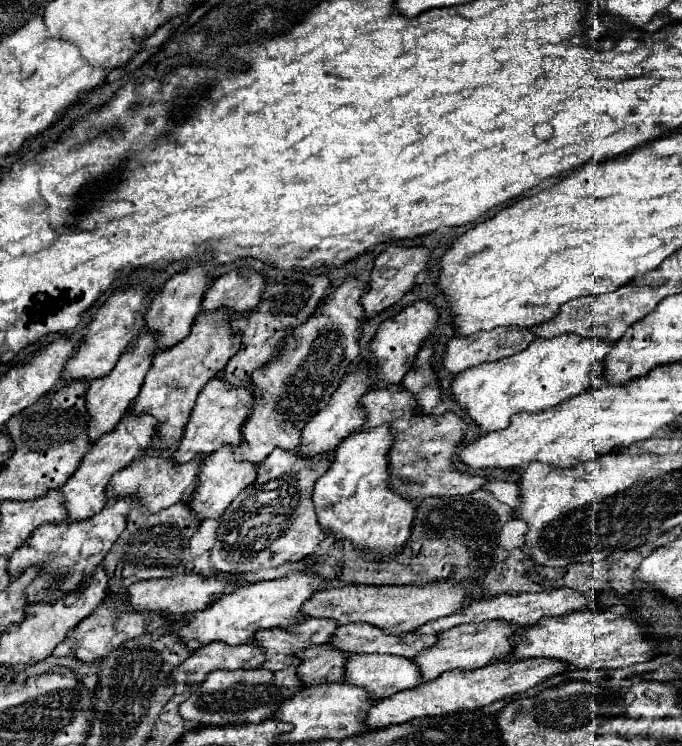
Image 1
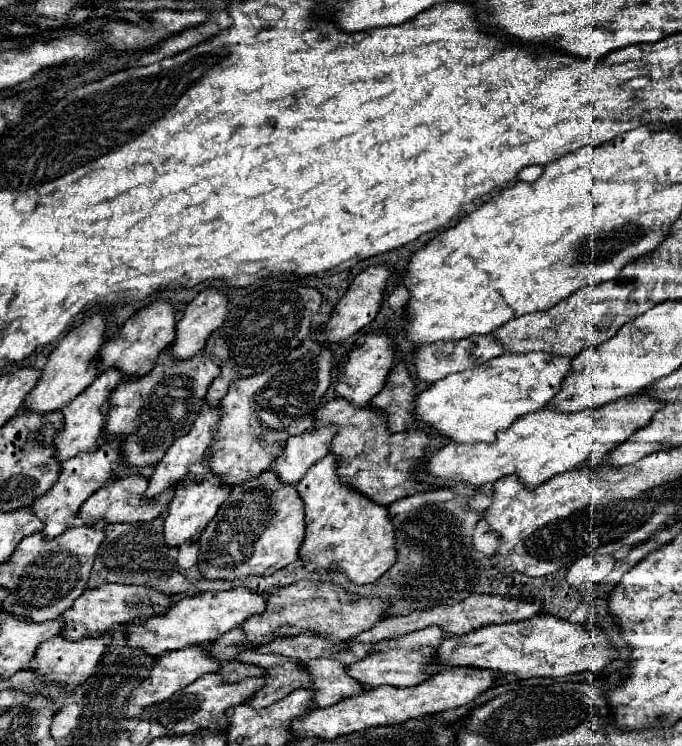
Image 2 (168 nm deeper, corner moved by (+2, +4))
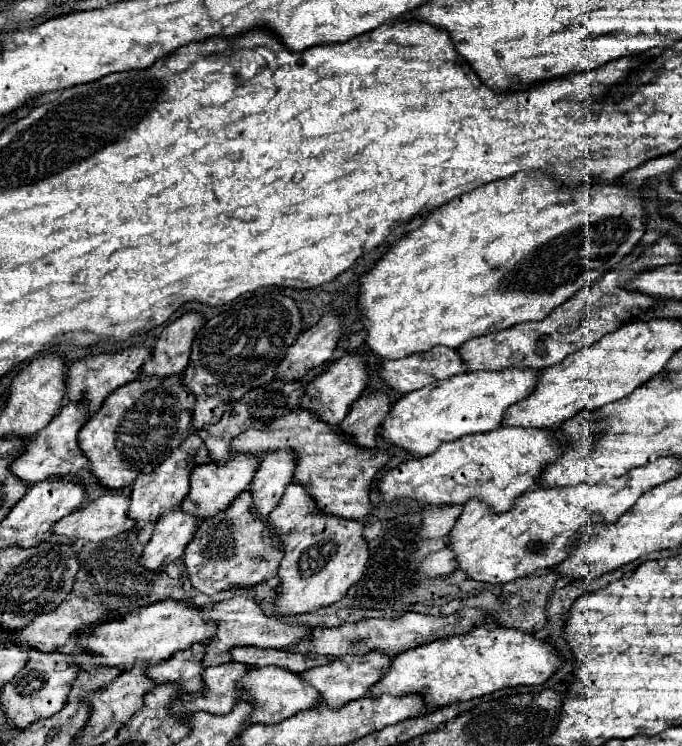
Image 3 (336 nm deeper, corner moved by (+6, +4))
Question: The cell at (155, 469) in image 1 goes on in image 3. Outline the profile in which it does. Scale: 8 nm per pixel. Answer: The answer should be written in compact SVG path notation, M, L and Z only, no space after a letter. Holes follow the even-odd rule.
M111 490L111 492L103 494L101 498L93 500L89 506L79 508L79 510L71 512L69 516L65 516L63 520L59 520L57 524L53 524L53 532L63 534L63 536L69 536L71 540L81 538L81 540L85 540L85 542L101 542L101 540L105 540L105 538L117 536L119 532L133 530L133 528L135 528L135 520L127 516L129 502L131 502L129 496L121 494L119 490Z

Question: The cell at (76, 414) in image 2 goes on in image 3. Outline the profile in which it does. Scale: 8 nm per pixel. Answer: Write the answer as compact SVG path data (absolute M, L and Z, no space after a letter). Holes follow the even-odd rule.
M67 402L59 410L59 414L41 432L35 434L33 442L29 442L25 452L13 462L13 474L21 476L21 480L25 480L31 486L31 484L41 482L45 478L69 476L69 474L75 474L81 468L85 468L89 464L89 460L81 452L79 442L77 442L77 432L85 424L85 420L87 420L85 404L81 404L81 402Z

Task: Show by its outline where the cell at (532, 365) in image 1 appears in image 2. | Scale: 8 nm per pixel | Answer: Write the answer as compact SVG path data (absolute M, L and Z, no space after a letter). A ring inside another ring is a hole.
M545 352L501 354L477 368L433 382L415 398L413 418L457 444L495 440L495 432L509 428L525 414L545 408L549 398L559 392L569 364L571 358L549 356Z

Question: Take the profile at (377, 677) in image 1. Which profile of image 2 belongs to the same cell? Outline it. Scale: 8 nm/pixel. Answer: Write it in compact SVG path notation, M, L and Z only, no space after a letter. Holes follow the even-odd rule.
M319 658L319 660L307 660L303 664L305 670L309 670L313 684L313 708L325 708L331 704L337 704L343 698L349 698L353 694L363 692L363 686L355 682L345 666L339 660L333 658Z

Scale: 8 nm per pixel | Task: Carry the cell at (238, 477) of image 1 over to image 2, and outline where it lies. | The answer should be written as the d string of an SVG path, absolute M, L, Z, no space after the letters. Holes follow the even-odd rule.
M185 480L181 484L181 488L175 488L175 496L169 502L169 510L167 510L167 518L163 524L163 536L165 536L165 544L167 546L175 546L179 548L183 542L197 542L197 538L201 536L201 532L205 530L205 526L209 524L209 520L213 520L213 516L217 514L219 506L227 500L231 488L221 486L217 480L207 480L201 484L195 484L191 480Z

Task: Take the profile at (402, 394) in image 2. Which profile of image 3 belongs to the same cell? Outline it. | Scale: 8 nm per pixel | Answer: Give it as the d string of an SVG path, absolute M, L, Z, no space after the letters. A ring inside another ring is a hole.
M371 392L359 398L347 418L339 424L347 436L363 448L375 448L375 438L381 434L383 420L391 412L391 398L383 392Z

